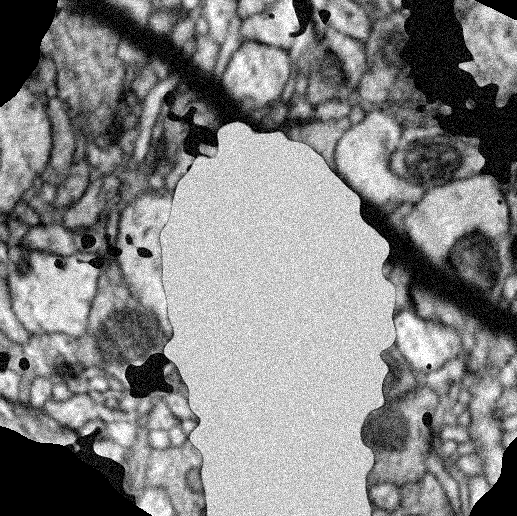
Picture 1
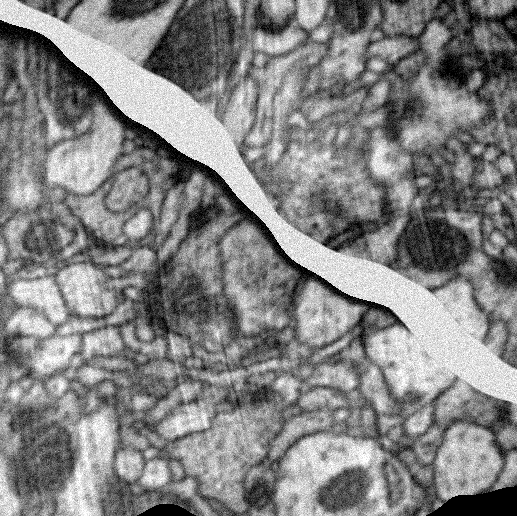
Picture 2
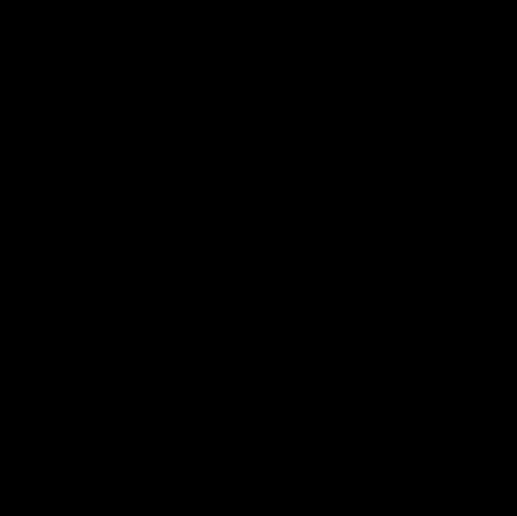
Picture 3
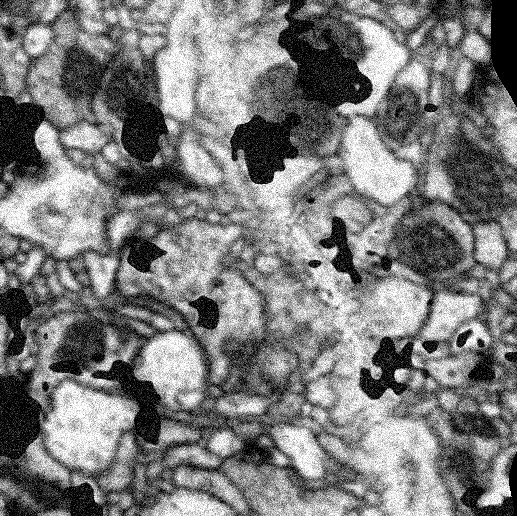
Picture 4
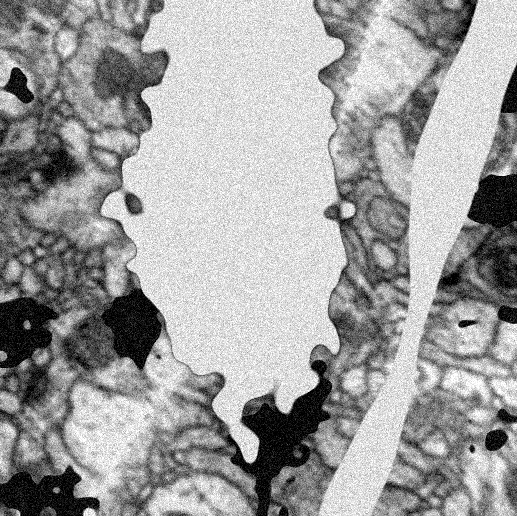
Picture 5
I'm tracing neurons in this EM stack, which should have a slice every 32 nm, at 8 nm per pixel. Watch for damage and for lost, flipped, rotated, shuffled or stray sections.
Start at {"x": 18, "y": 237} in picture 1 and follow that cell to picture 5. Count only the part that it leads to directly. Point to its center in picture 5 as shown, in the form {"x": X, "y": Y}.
{"x": 142, "y": 475}

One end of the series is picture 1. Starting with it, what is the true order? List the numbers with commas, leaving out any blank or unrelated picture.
1, 2, 5, 4

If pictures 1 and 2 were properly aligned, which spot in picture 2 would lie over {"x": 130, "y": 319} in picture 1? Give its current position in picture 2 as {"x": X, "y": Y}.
{"x": 418, "y": 254}

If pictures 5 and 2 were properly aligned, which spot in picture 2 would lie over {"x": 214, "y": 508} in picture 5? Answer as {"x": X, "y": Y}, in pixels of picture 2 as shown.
{"x": 311, "y": 468}

